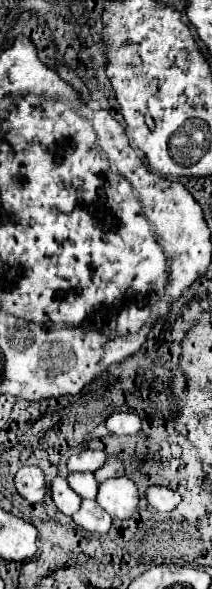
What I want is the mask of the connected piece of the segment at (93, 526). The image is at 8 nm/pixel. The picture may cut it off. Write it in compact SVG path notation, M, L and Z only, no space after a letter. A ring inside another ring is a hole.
M83 500L81 508L71 518L87 532L107 534L107 530L111 528L111 516L107 516L107 512L95 500Z

